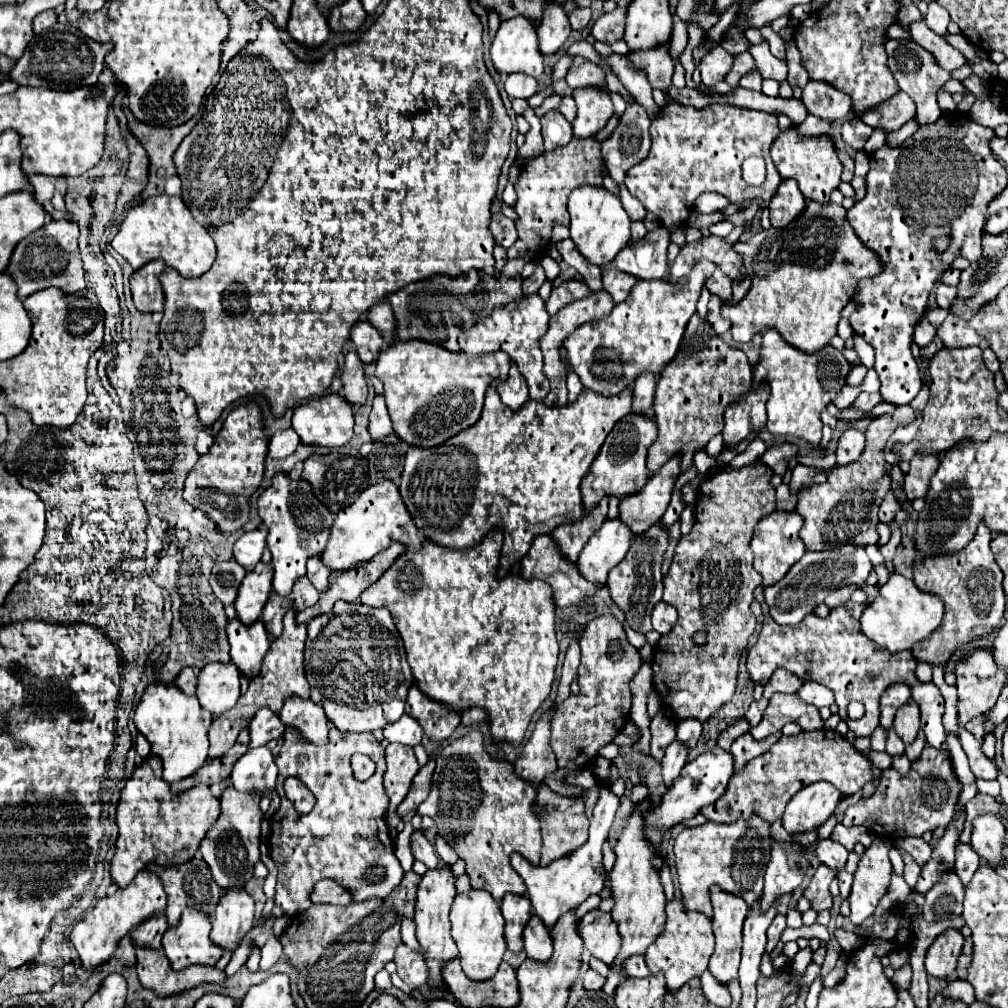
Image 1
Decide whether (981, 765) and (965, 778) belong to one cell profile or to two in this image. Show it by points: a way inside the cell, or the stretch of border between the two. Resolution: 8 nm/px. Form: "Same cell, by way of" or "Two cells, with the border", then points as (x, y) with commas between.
Two cells, with the border (957, 736), (957, 738), (959, 738), (960, 740), (960, 743), (962, 744), (962, 749), (964, 749), (966, 755), (968, 756), (970, 769), (977, 778)

